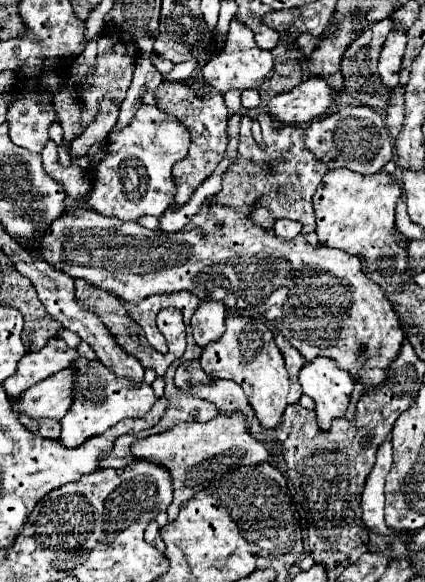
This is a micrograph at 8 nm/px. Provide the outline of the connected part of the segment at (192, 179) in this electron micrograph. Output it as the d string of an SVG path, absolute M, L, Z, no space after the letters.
M163 82L161 88L157 88L155 98L157 98L157 106L163 112L169 112L177 120L181 120L191 134L191 146L187 158L177 162L173 168L173 184L177 188L175 202L185 204L193 194L193 190L197 188L197 184L201 184L223 158L223 152L227 148L227 134L225 134L227 108L223 96L217 90L205 90L203 96L195 96L191 88L185 88L181 84L169 84L169 82Z

